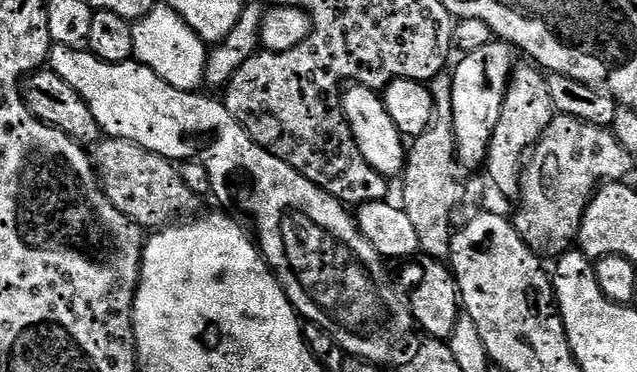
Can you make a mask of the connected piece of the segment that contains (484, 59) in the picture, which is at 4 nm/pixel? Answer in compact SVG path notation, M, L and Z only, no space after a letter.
M492 42L475 52L467 52L452 69L452 110L454 111L454 140L458 144L458 162L463 166L481 165L486 158L500 110L506 101L506 88L516 67L516 52L505 42Z

